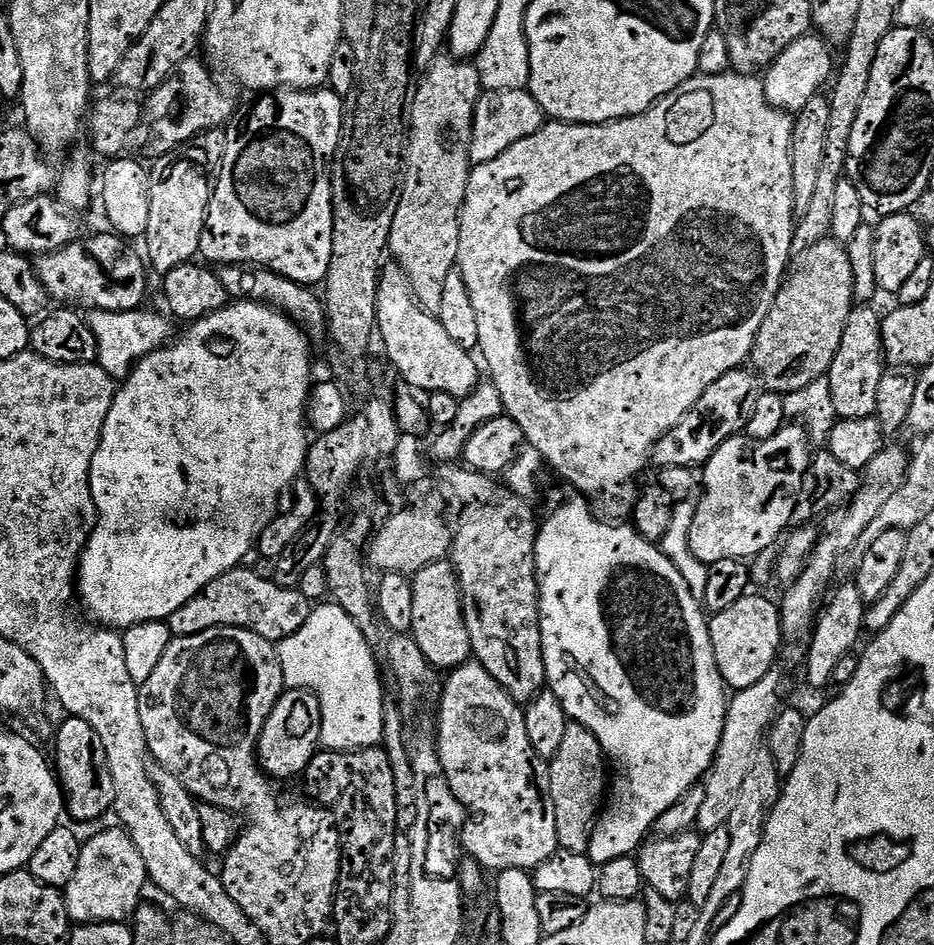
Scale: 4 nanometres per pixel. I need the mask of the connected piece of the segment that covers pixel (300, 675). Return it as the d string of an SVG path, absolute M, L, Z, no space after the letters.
M335 602L313 607L301 628L278 644L285 685L313 692L320 699L320 744L333 752L375 748L384 737L384 700L368 644L350 615Z

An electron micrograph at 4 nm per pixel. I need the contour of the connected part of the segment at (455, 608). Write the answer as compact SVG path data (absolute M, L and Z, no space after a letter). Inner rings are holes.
M449 563L431 564L411 577L410 615L410 635L433 669L451 670L473 659L470 634L464 625L464 614L460 607L460 583Z

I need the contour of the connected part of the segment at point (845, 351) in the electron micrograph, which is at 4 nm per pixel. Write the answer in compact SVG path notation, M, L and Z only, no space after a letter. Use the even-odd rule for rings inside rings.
M872 306L853 307L846 318L846 328L838 354L830 362L827 378L830 384L830 402L832 411L841 420L875 416L878 402L878 382L886 374L884 343L880 337L881 313L876 313Z

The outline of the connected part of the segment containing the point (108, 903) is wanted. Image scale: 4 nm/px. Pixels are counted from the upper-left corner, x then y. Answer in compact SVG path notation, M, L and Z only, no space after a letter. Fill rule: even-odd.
M119 826L108 828L83 841L78 870L74 870L74 878L70 878L68 887L63 889L68 919L76 926L131 921L142 903L140 895L144 892L144 884L148 883L148 871L128 833Z

